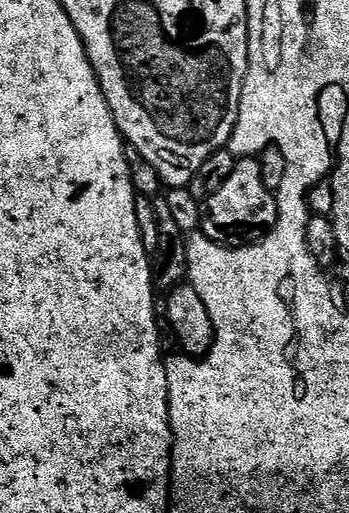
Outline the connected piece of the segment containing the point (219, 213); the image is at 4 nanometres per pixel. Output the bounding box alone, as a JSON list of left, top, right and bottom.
[200,156,278,246]

